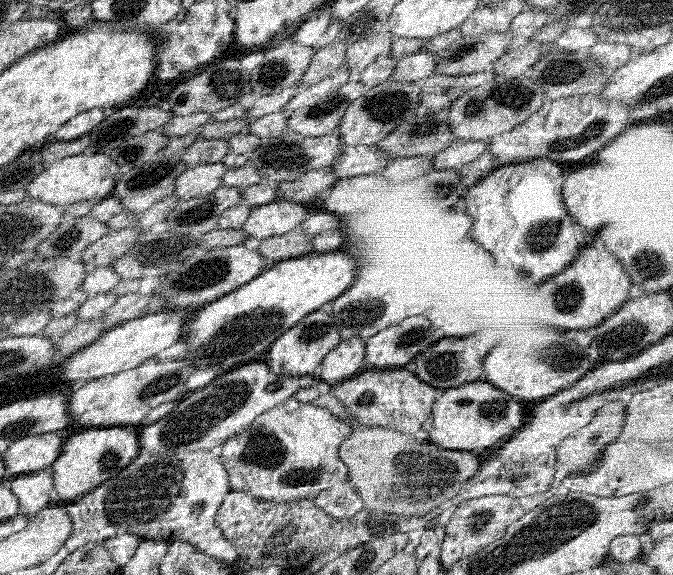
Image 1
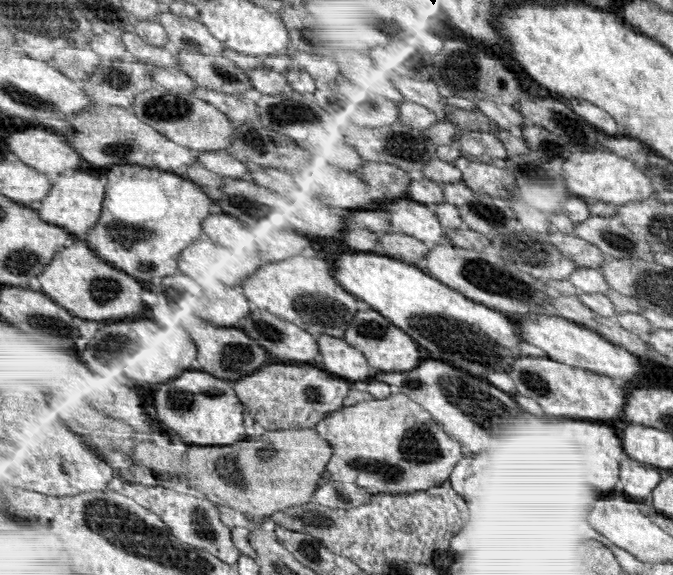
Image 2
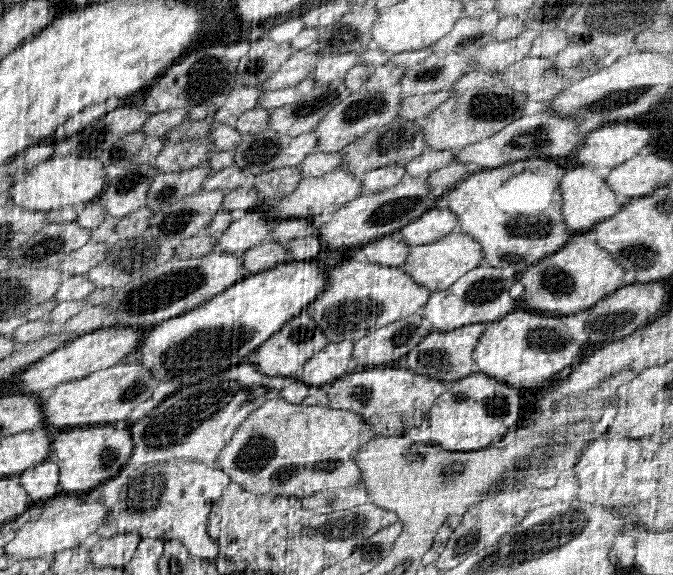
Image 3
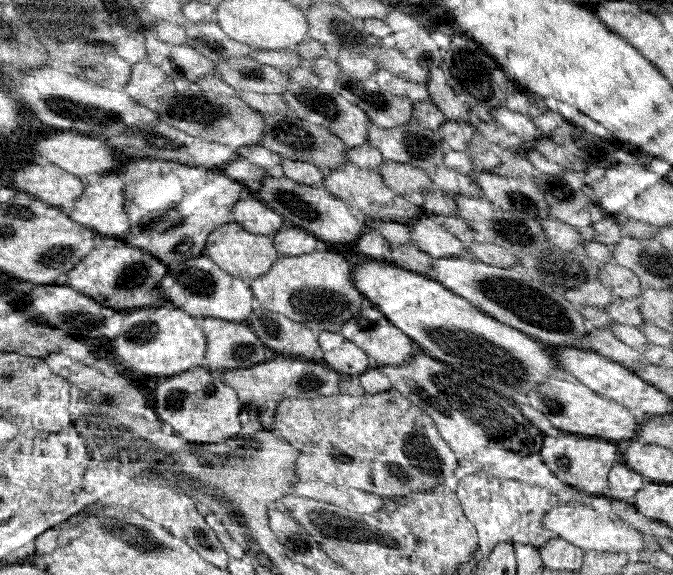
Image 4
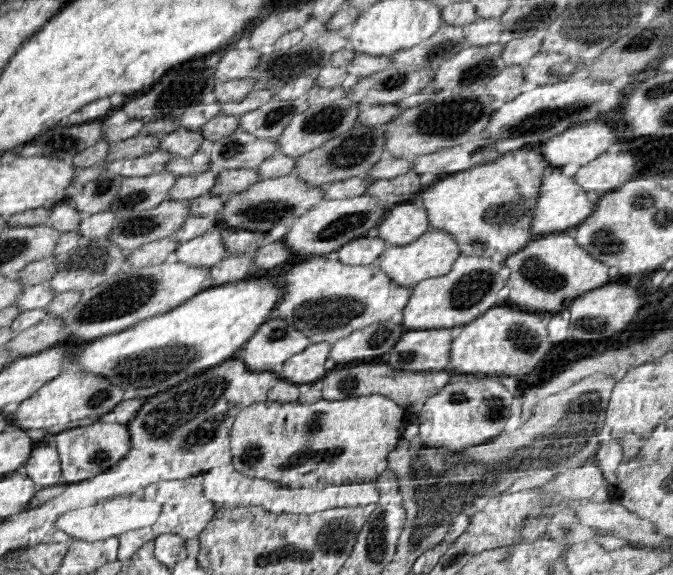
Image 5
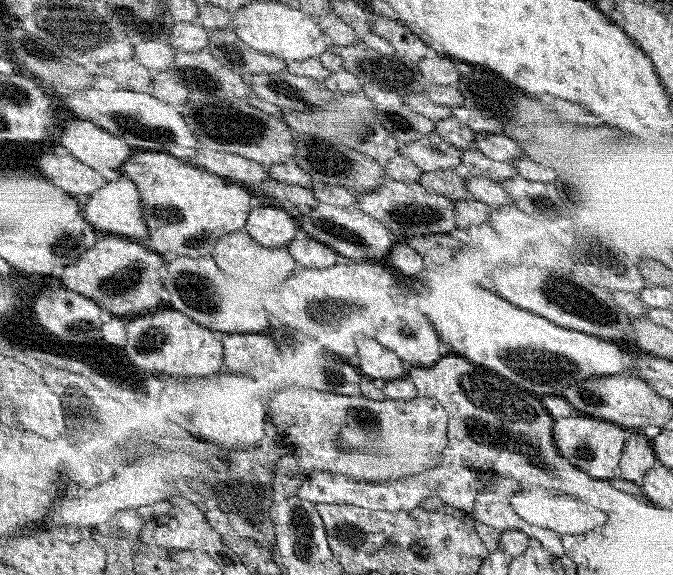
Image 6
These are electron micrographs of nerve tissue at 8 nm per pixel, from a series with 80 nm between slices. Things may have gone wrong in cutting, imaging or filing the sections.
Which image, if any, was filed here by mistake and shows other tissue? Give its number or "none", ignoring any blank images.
none

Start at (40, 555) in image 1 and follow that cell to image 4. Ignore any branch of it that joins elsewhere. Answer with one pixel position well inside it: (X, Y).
(583, 526)

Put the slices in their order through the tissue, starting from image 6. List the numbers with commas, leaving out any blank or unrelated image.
6, 5, 4, 3, 2, 1

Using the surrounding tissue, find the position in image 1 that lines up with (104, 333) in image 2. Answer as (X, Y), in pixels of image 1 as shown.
(562, 341)

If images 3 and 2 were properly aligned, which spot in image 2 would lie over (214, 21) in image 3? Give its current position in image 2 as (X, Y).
(462, 15)

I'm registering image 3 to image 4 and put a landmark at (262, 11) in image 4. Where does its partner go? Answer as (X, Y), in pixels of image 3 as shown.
(408, 13)

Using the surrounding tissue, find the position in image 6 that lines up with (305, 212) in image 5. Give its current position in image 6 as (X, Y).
(359, 215)

